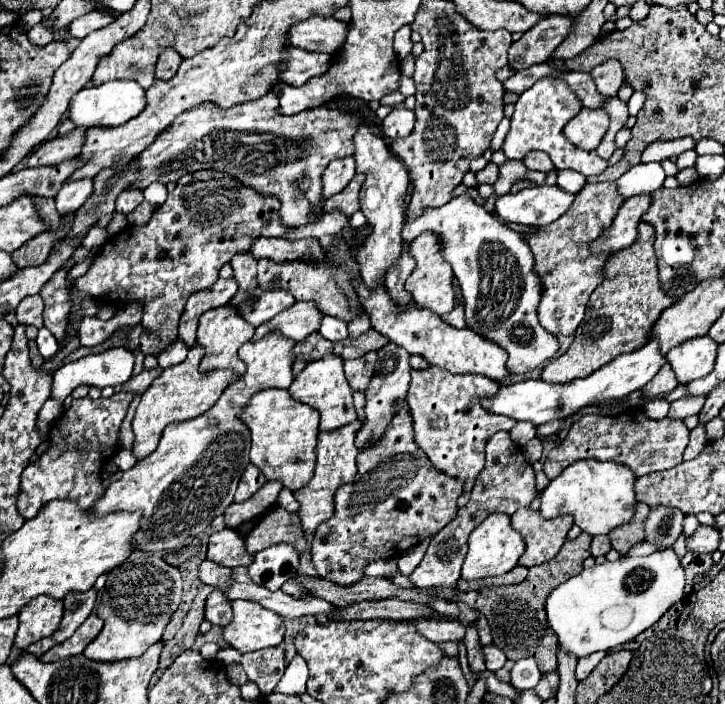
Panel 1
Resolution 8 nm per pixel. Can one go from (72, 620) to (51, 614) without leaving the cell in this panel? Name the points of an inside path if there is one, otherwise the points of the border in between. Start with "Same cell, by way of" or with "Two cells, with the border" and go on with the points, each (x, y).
Two cells, with the border (24, 651), (33, 643), (39, 642), (45, 637), (50, 637), (57, 631), (64, 617), (63, 600)

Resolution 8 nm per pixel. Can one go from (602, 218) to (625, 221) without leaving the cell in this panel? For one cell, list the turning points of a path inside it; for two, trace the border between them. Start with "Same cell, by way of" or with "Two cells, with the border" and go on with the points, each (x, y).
Two cells, with the border (610, 254), (594, 252), (590, 248), (590, 244), (606, 234), (608, 228), (611, 228), (619, 209), (626, 200)

